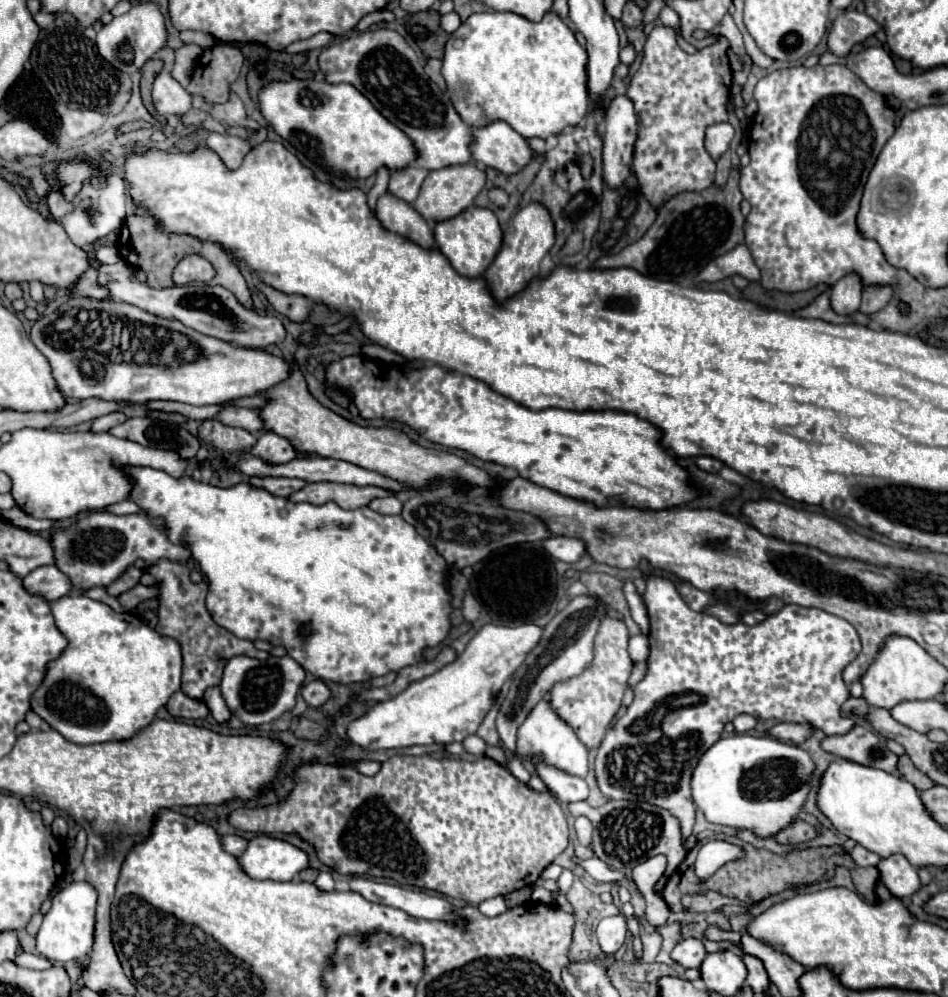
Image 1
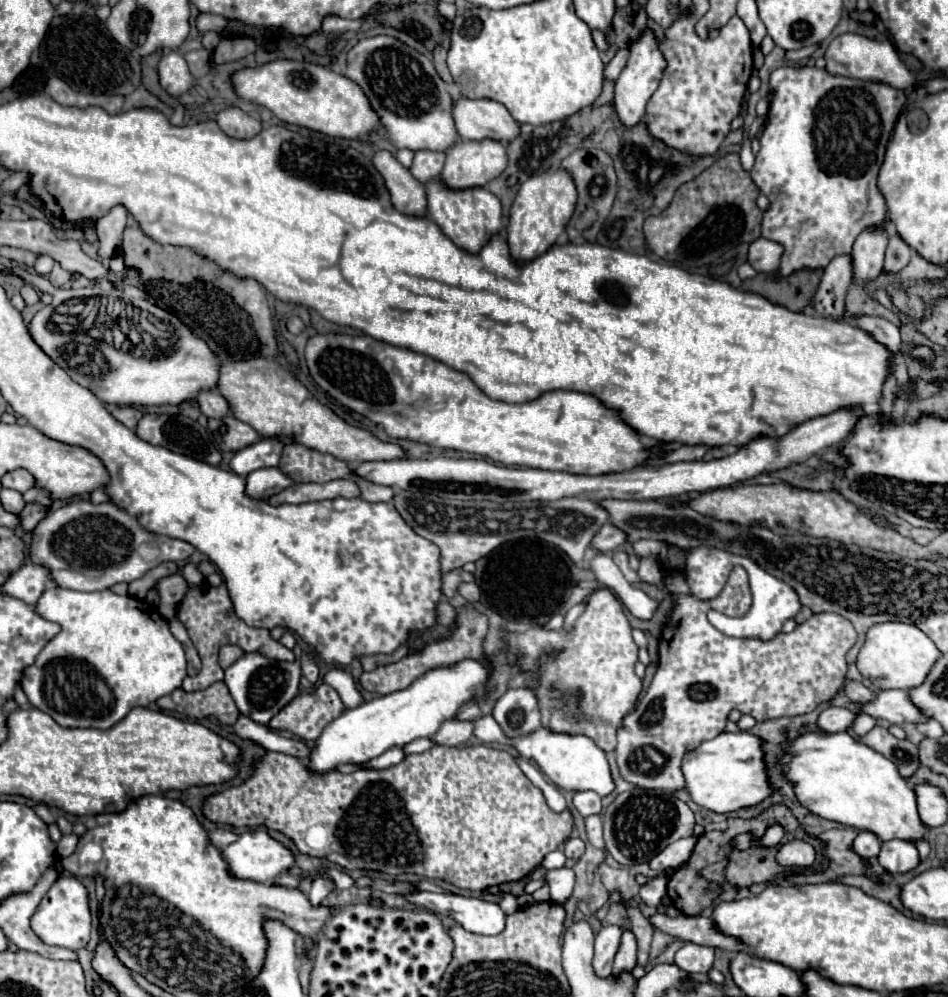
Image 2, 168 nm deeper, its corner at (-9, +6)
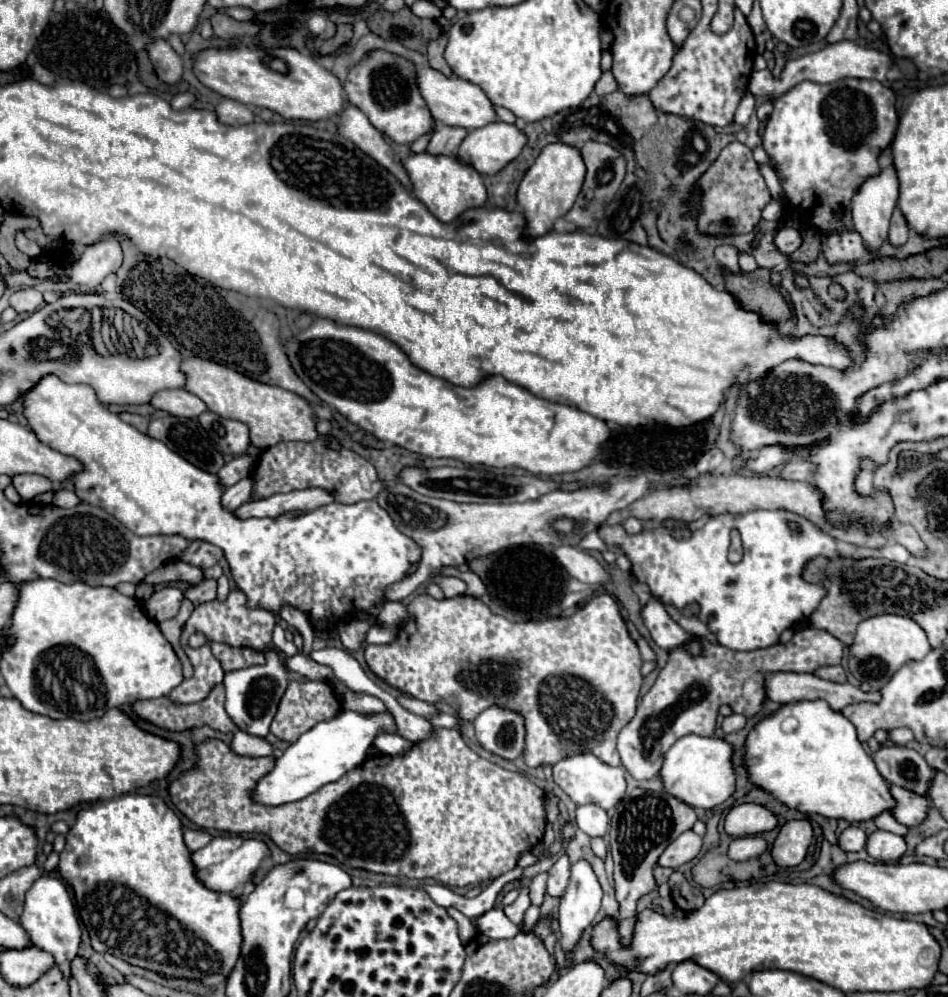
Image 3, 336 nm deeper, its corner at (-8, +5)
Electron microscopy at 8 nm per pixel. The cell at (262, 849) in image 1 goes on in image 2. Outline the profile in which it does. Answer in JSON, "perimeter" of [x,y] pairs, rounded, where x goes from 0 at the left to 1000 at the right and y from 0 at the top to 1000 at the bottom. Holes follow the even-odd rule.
{"perimeter":[[[262,832],[251,839],[249,845],[241,847],[234,855],[234,861],[241,869],[241,875],[247,881],[253,883],[266,883],[266,885],[285,885],[293,877],[302,875],[310,867],[310,859],[304,851],[300,851],[295,845],[283,839],[281,832]]]}

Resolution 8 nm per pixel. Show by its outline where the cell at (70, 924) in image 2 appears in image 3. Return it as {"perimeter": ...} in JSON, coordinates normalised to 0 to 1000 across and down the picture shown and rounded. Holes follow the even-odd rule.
{"perimeter":[[[47,878],[35,886],[35,890],[26,898],[22,930],[26,930],[26,934],[31,934],[35,948],[45,954],[52,954],[58,960],[58,964],[62,966],[66,978],[73,980],[73,966],[81,958],[83,948],[85,948],[85,928],[83,928],[75,898],[64,882]]]}

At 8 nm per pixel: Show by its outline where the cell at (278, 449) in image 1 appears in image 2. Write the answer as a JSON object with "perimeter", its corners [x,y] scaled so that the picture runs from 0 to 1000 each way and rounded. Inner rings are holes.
{"perimeter":[[[276,439],[274,443],[259,447],[247,455],[243,461],[243,471],[251,477],[262,477],[268,471],[283,469],[283,467],[293,467],[293,459],[297,455],[300,445],[293,443],[291,439]]]}

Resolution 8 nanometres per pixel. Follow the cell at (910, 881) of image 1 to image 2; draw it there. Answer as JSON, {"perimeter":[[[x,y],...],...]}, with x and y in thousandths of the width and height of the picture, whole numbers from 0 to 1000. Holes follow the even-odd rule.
{"perimeter":[[[937,843],[928,847],[928,857],[926,857],[926,867],[932,869],[937,875],[960,875],[966,871],[970,865],[968,853],[962,845],[958,843]]]}

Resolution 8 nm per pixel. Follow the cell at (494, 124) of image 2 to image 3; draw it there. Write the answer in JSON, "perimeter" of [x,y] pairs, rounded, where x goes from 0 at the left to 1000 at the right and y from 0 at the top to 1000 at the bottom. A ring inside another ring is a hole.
{"perimeter":[[[442,69],[440,71],[440,85],[442,85],[446,99],[450,101],[453,109],[455,109],[455,115],[474,127],[503,129],[503,127],[512,127],[516,123],[526,121],[516,97],[507,91],[507,87],[503,87],[495,81],[488,81],[484,77],[469,77],[459,69]]]}

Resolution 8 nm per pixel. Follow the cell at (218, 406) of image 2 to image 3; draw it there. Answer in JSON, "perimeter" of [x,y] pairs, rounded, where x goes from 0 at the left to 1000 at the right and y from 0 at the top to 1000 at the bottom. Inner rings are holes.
{"perimeter":[[[176,390],[176,392],[168,392],[159,406],[164,410],[172,410],[178,412],[180,416],[187,418],[210,418],[212,414],[218,412],[216,404],[212,404],[212,400],[208,400],[208,396],[195,392],[195,390]]]}

